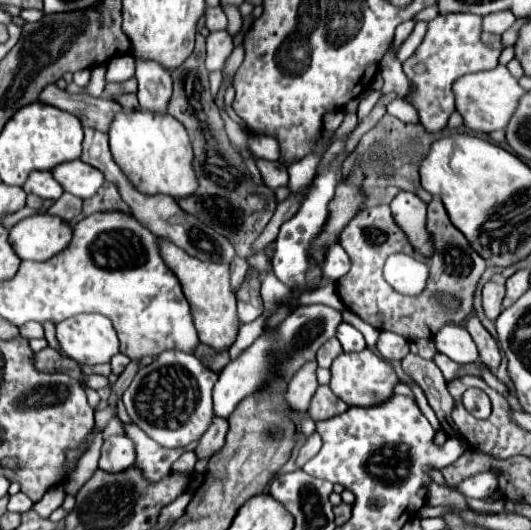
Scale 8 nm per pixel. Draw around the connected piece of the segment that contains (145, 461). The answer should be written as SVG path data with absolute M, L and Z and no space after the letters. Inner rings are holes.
M135 424L125 426L127 436L133 440L135 450L137 450L137 466L145 470L145 476L151 480L159 480L171 470L173 462L185 452L185 450L195 450L197 440L191 442L185 448L163 448L157 442L153 442L143 430L139 430Z

